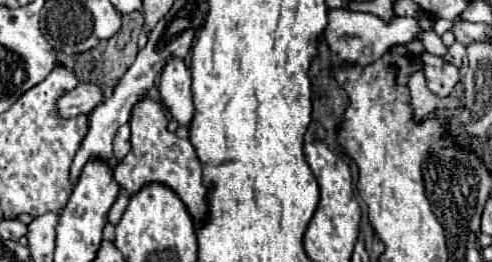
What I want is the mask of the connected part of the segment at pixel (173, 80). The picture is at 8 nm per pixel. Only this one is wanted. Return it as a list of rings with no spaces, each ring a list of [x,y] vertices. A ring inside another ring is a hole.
[[[173,58],[161,72],[159,94],[163,106],[179,122],[181,128],[189,128],[193,120],[193,98],[191,98],[191,70],[183,60]]]

